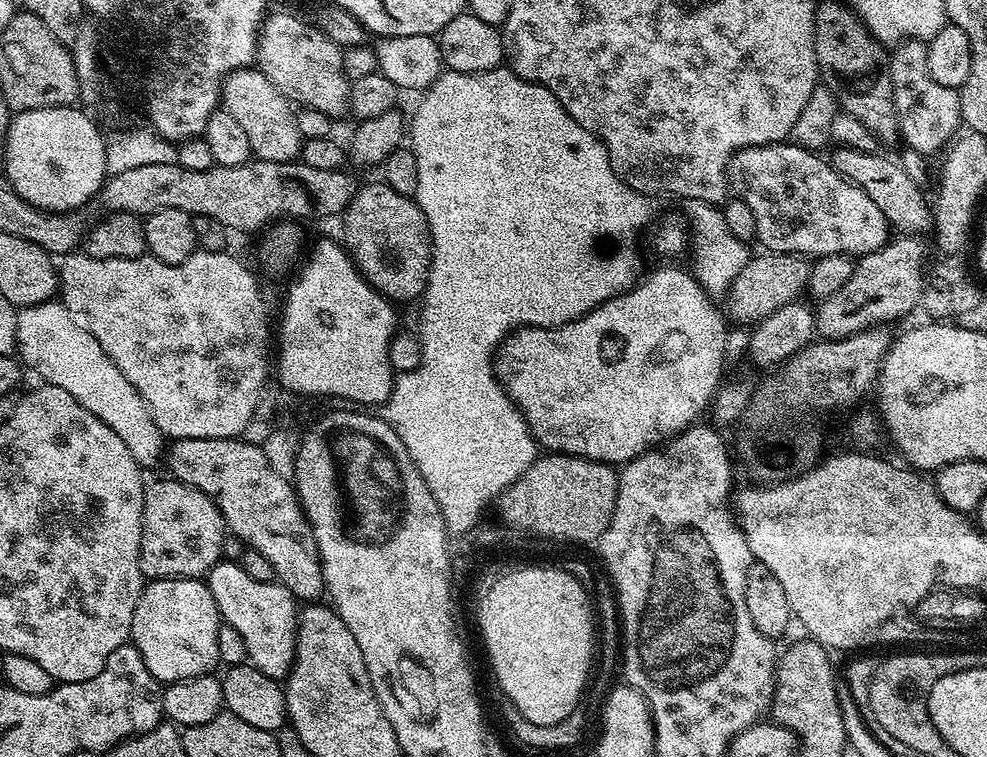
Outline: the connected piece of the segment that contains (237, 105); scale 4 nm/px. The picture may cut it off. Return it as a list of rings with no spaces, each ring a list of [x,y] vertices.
[[[249,66],[229,73],[220,85],[220,99],[223,111],[242,125],[255,159],[286,164],[299,157],[302,137],[296,121],[297,109],[259,68]]]

